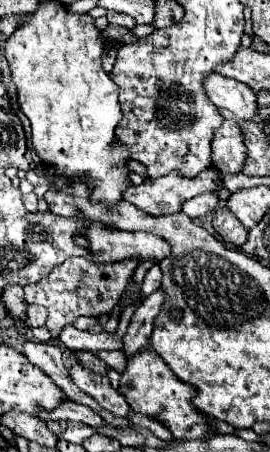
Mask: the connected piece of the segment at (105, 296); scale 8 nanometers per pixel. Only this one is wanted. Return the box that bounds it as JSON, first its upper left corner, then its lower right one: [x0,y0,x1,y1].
[24,257,140,338]

